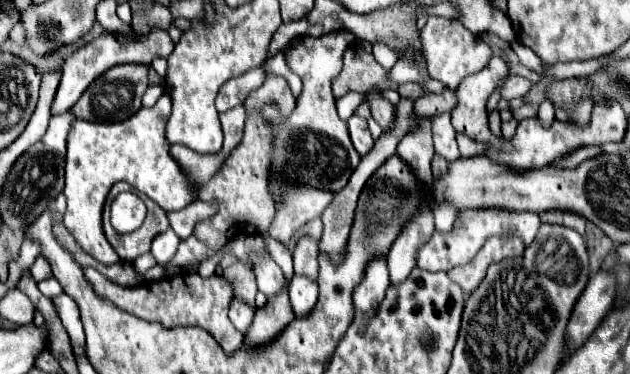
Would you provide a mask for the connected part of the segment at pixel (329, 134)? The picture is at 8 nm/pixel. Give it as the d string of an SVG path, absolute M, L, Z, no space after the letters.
M339 30L318 38L306 36L297 42L297 46L287 46L287 64L295 74L301 76L303 92L297 98L297 106L287 120L279 116L279 110L275 106L265 106L261 110L267 122L275 122L279 126L271 162L271 170L277 178L337 192L347 184L355 166L359 164L361 156L349 140L347 122L337 116L335 98L331 94L333 78L341 72L343 52L347 46L351 46L351 42L355 42L355 36L347 30Z

